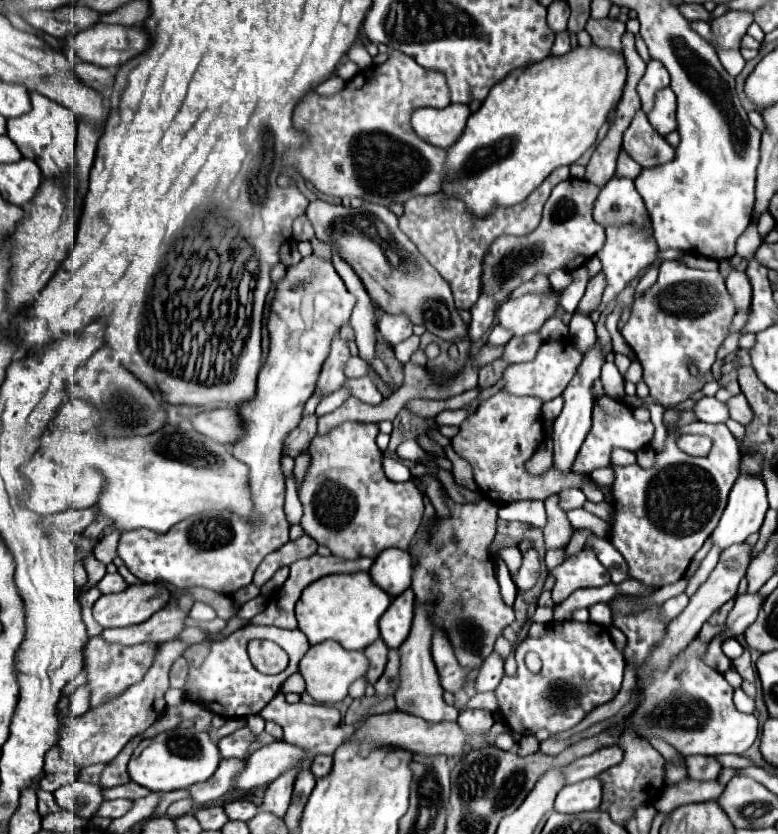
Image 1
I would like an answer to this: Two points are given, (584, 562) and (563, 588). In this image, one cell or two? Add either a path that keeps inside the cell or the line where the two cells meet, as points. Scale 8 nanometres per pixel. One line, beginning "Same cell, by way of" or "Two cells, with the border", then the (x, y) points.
Same cell, by way of (575, 581)

